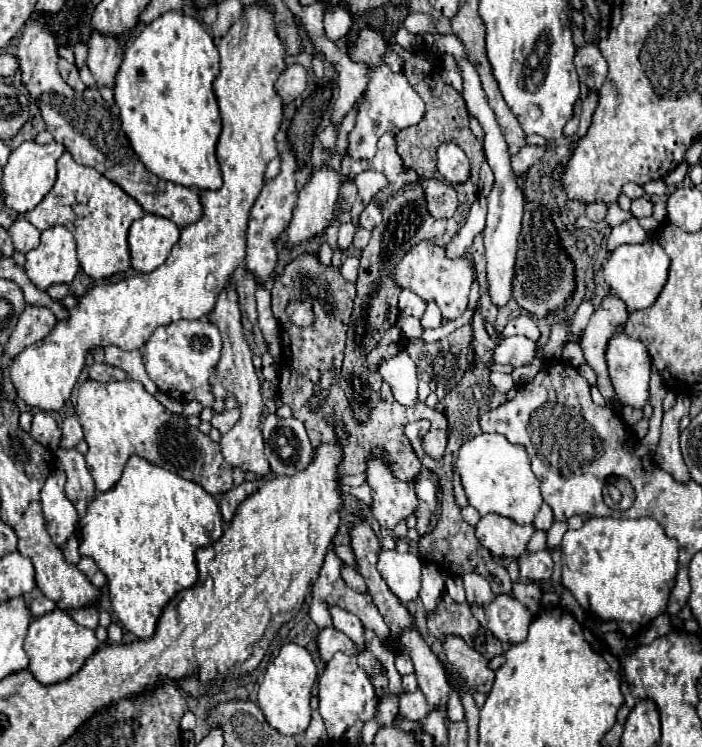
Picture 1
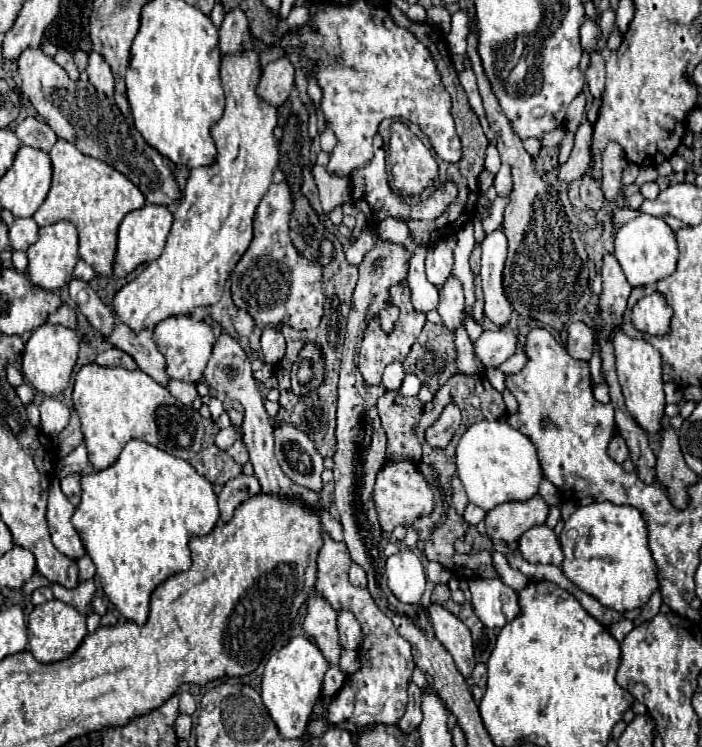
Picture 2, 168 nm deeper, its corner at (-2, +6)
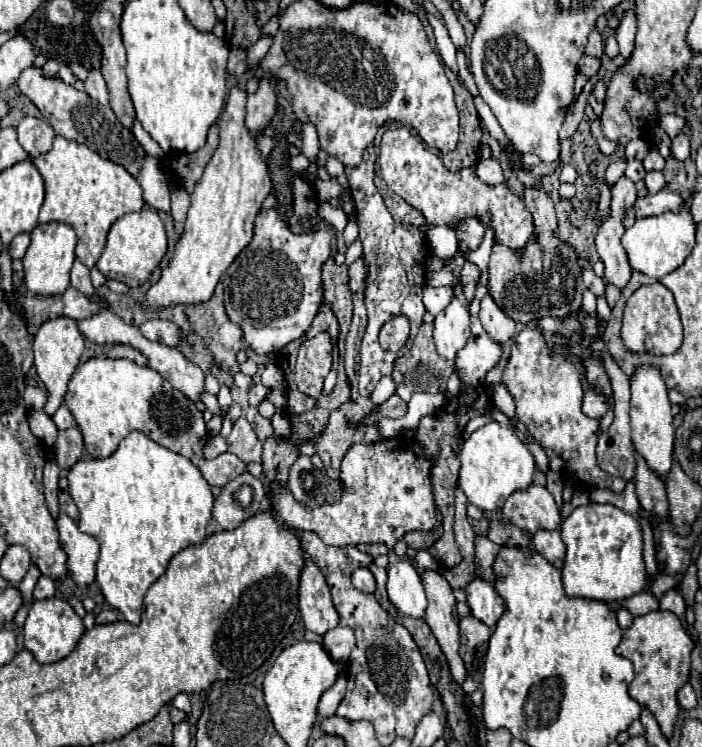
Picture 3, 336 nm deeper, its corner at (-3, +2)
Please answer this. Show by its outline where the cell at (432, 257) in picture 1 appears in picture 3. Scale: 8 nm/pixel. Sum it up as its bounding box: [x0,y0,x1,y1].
[433,298,469,360]

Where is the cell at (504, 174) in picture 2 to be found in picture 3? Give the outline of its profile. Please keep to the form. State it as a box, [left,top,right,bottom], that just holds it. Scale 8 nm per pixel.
[379,126,533,250]

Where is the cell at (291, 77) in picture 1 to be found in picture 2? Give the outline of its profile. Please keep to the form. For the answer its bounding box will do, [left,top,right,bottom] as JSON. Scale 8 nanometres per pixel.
[256,58,294,108]

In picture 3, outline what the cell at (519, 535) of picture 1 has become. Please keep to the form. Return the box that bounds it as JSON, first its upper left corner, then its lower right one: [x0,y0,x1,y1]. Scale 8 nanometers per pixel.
[501,484,561,534]

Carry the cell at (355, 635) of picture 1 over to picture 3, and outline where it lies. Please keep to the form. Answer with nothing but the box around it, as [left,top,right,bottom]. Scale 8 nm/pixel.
[325,626,355,660]

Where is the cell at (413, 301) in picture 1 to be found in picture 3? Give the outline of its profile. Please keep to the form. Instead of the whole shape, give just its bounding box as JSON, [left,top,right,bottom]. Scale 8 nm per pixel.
[423,288,453,316]

